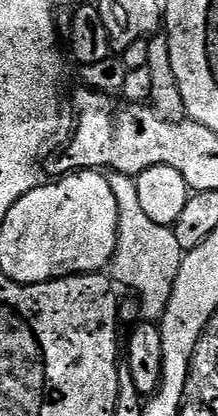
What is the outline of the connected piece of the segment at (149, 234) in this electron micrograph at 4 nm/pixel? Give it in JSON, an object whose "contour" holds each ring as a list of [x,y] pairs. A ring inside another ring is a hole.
{"contour":[[[111,172],[107,181],[109,186],[113,186],[113,194],[117,194],[119,207],[119,237],[115,256],[109,265],[110,275],[116,285],[124,284],[129,288],[127,290],[138,297],[140,314],[144,321],[162,321],[169,306],[169,298],[173,298],[173,282],[177,282],[177,270],[181,270],[185,253],[171,228],[153,222],[153,218],[145,214],[141,207],[141,194],[136,177]]]}

